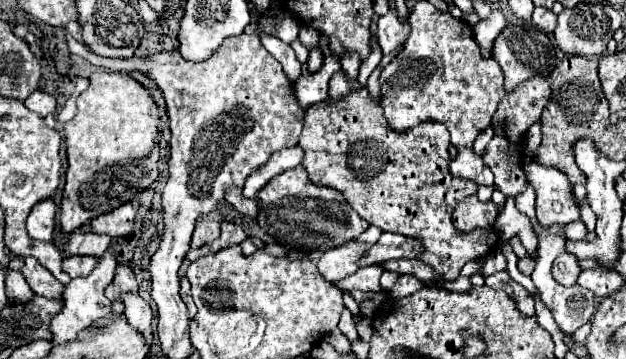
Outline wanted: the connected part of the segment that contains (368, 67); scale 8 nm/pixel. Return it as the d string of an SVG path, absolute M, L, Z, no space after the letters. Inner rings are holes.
M371 34L370 43L372 52L369 57L361 63L359 69L358 81L363 87L366 87L369 75L371 75L374 69L378 66L383 56L375 34Z

